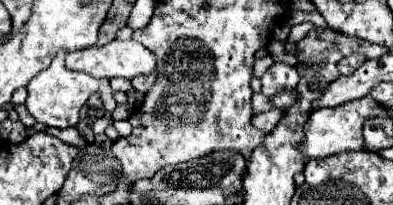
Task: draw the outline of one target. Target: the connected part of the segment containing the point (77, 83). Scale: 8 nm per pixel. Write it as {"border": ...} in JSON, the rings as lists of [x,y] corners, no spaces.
{"border":[[[61,50],[57,52],[57,56],[53,58],[51,66],[45,68],[41,74],[37,74],[29,84],[27,84],[27,90],[29,90],[29,96],[27,96],[27,110],[29,114],[45,124],[45,126],[55,126],[55,128],[69,128],[69,126],[75,126],[79,122],[79,112],[83,108],[83,104],[87,102],[87,98],[93,94],[93,92],[99,92],[101,100],[103,100],[103,106],[113,112],[113,108],[117,106],[115,98],[113,98],[113,90],[109,86],[109,80],[105,78],[91,78],[89,74],[81,74],[81,72],[73,72],[65,66],[65,56],[67,56],[67,50]]]}

